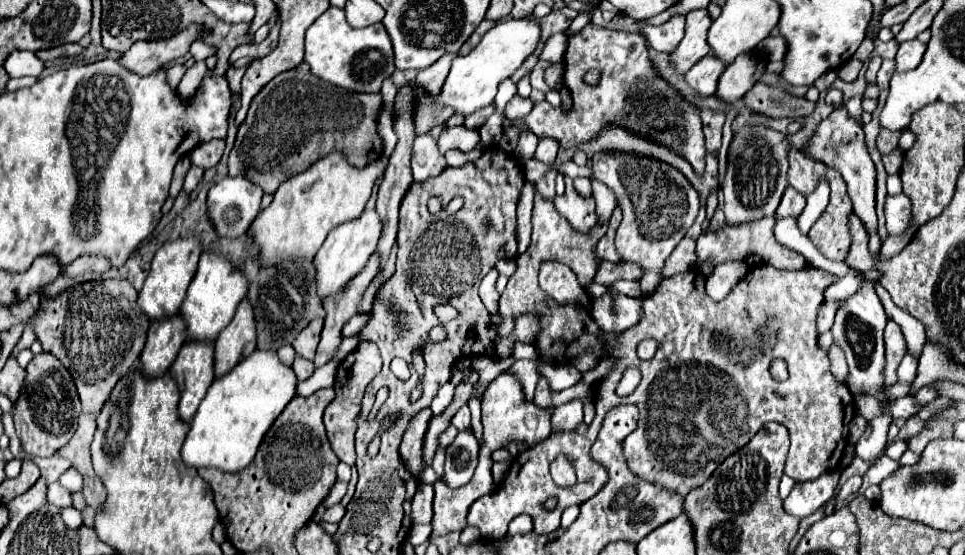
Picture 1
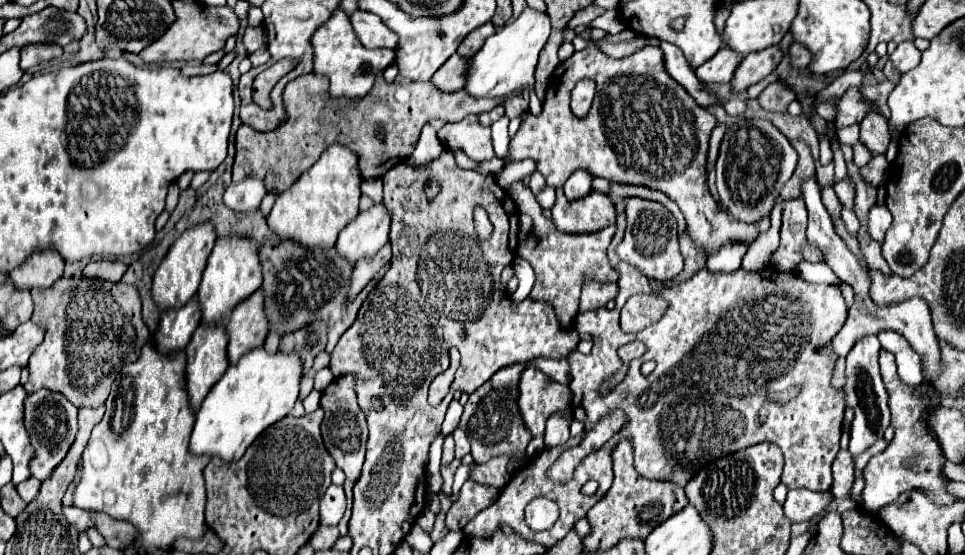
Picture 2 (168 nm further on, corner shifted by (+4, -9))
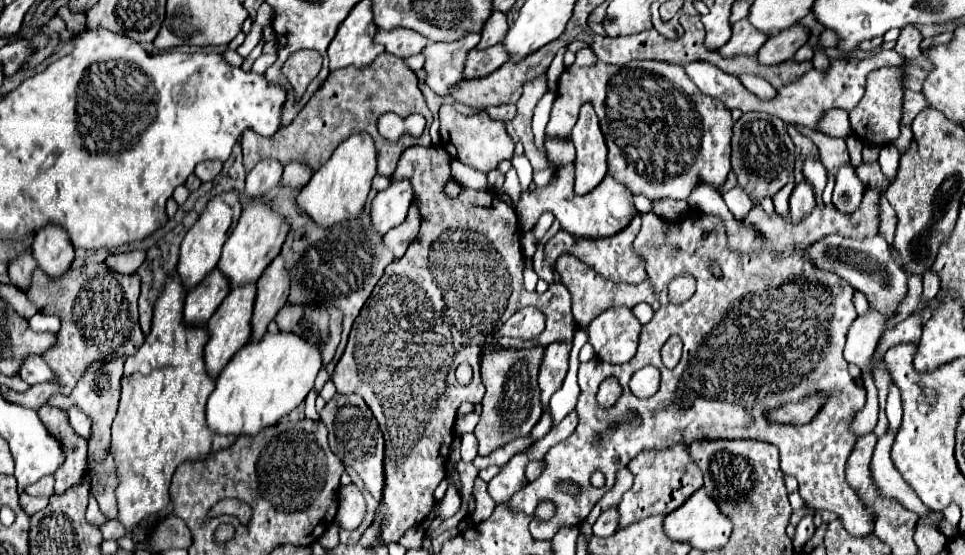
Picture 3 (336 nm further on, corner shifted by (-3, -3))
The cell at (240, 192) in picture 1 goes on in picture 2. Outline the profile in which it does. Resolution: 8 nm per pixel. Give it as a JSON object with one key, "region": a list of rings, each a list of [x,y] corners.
{"region":[[[245,179],[241,183],[231,183],[223,193],[223,203],[227,209],[235,213],[251,213],[257,211],[261,199],[265,197],[265,187],[257,179]]]}

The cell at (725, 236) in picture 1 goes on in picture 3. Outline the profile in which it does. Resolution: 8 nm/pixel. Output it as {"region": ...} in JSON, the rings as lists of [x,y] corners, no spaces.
{"region":[[[586,47],[576,53],[576,63],[560,77],[546,133],[552,137],[568,137],[576,123],[576,113],[584,103],[594,105],[602,133],[606,135],[608,175],[624,183],[634,195],[644,195],[648,199],[688,199],[698,181],[714,187],[720,187],[726,181],[734,121],[724,103],[700,93],[682,67],[660,61],[632,61],[624,67],[606,65]]]}

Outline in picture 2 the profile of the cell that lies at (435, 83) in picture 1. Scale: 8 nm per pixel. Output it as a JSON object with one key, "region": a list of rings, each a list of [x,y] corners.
{"region":[[[457,53],[451,55],[445,65],[441,65],[441,69],[433,75],[431,83],[437,89],[443,89],[443,93],[453,93],[459,91],[463,87],[463,71],[465,71],[467,59],[461,59]]]}

